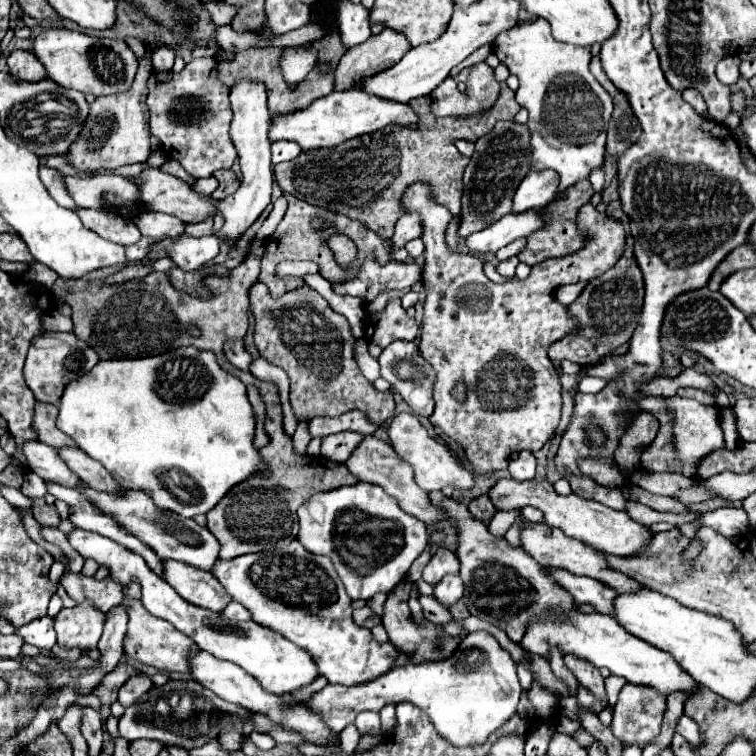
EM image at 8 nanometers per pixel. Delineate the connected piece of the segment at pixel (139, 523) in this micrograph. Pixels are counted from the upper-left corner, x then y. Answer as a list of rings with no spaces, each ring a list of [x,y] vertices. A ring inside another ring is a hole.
[[[90,486],[80,490],[86,496],[94,498],[94,502],[104,512],[108,512],[108,516],[114,516],[118,520],[118,524],[122,524],[126,530],[130,530],[134,536],[146,542],[162,560],[178,560],[194,568],[200,568],[204,572],[212,572],[216,560],[220,558],[220,544],[206,526],[198,526],[194,520],[174,516],[174,512],[162,512],[144,492],[126,490],[126,496],[110,496],[110,494],[94,492]]]

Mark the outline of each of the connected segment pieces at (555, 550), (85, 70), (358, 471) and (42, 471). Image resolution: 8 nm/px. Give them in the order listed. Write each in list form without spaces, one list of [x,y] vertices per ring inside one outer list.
[[[520,516],[516,522],[524,522],[524,530],[520,534],[520,544],[526,552],[530,552],[530,556],[534,556],[538,560],[538,564],[542,566],[552,566],[552,568],[562,568],[562,570],[568,570],[572,574],[578,574],[578,576],[588,576],[588,578],[594,578],[594,580],[600,580],[604,584],[608,584],[610,588],[614,588],[618,594],[632,594],[632,592],[640,592],[644,586],[640,582],[636,582],[634,578],[630,576],[624,576],[622,572],[614,570],[606,556],[602,556],[602,552],[590,548],[588,544],[576,540],[576,538],[570,538],[566,536],[562,530],[558,528],[550,528],[546,524],[534,524],[534,522],[528,522],[524,516]]]
[[[64,28],[42,30],[40,36],[34,40],[34,54],[44,64],[48,78],[52,78],[58,86],[94,96],[126,92],[138,70],[138,58],[124,40],[92,38],[82,32]]]
[[[366,436],[362,440],[362,444],[354,450],[354,454],[348,458],[346,466],[350,468],[350,472],[362,480],[362,482],[370,482],[370,484],[378,484],[382,486],[386,492],[390,492],[390,496],[394,496],[398,502],[400,502],[400,508],[408,514],[412,514],[414,518],[422,520],[422,522],[442,522],[442,520],[448,520],[446,516],[446,510],[444,508],[438,508],[432,500],[430,500],[430,494],[422,488],[418,488],[418,484],[414,482],[414,472],[410,468],[410,464],[406,464],[396,452],[394,448],[388,444],[388,442],[382,442],[374,436]]]
[[[26,442],[26,458],[30,464],[30,470],[42,476],[44,480],[56,482],[66,488],[80,488],[84,482],[66,466],[66,462],[60,458],[56,448],[46,446],[42,442]]]

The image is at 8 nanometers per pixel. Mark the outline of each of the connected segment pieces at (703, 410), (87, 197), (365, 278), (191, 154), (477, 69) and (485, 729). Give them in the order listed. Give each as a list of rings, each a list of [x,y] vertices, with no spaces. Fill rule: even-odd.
[[[680,396],[666,398],[666,408],[672,414],[672,424],[674,424],[672,446],[676,450],[676,458],[680,460],[680,474],[686,478],[694,478],[698,464],[714,450],[724,448],[724,434],[720,428],[720,408],[716,404],[704,406],[696,400],[688,400]]]
[[[58,172],[58,176],[64,180],[66,192],[72,196],[76,206],[80,208],[110,212],[104,206],[106,192],[112,192],[124,200],[138,200],[136,184],[118,174],[98,174],[94,178],[80,178],[80,176],[68,176],[64,172]]]
[[[368,254],[360,272],[342,284],[332,284],[332,290],[340,296],[356,296],[362,298],[362,304],[370,304],[382,290],[402,290],[410,288],[422,276],[422,268],[416,264],[402,262],[386,262],[384,266]]]
[[[196,58],[182,72],[156,72],[148,80],[150,132],[160,138],[164,152],[176,154],[182,168],[194,176],[212,176],[220,168],[231,168],[237,151],[230,140],[228,128],[232,120],[229,88],[216,76],[214,58]]]
[[[480,62],[478,66],[466,68],[462,70],[458,76],[450,76],[446,78],[436,90],[430,92],[432,98],[432,114],[434,116],[454,116],[454,118],[468,118],[468,116],[476,116],[482,114],[486,110],[490,110],[494,106],[494,102],[498,100],[500,94],[500,84],[494,80],[494,70],[486,64]],[[458,84],[464,84],[466,90],[458,90]]]
[[[470,632],[460,650],[450,660],[430,664],[404,664],[392,668],[386,676],[362,684],[358,688],[332,686],[314,694],[308,702],[314,712],[322,712],[322,718],[334,732],[342,732],[354,718],[364,712],[380,712],[386,704],[412,702],[422,708],[434,722],[438,734],[458,748],[484,744],[486,738],[514,716],[520,700],[520,682],[516,676],[516,662],[488,632]]]

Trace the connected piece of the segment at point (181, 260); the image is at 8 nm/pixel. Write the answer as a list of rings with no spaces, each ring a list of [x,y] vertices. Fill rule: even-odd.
[[[180,236],[176,240],[166,238],[160,244],[156,244],[152,250],[158,250],[158,248],[166,248],[168,256],[176,262],[178,268],[192,272],[218,256],[220,242],[216,236],[202,236],[202,238]]]

